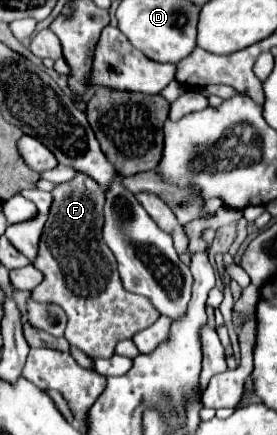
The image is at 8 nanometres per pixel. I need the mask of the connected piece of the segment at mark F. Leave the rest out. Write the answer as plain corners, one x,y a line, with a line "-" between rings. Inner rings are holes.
77,172
71,182
57,184
51,190
51,196
49,218
33,262
45,274
45,280
31,292
31,298
45,304
53,298
69,318
65,330
69,344
81,348
87,356
109,358
119,340
133,338
161,314
153,308
149,298
127,292
121,284
117,260
101,238
105,190
101,190
87,174

